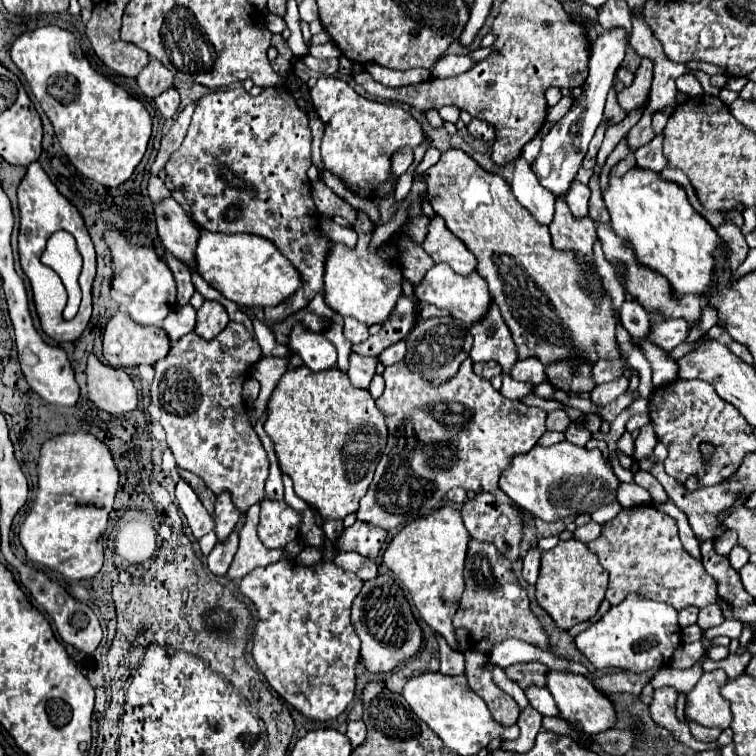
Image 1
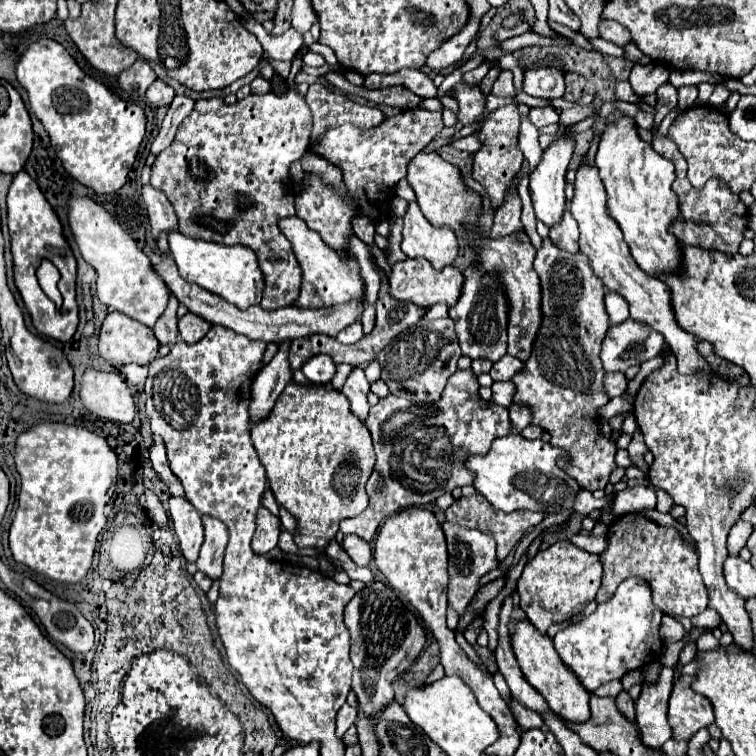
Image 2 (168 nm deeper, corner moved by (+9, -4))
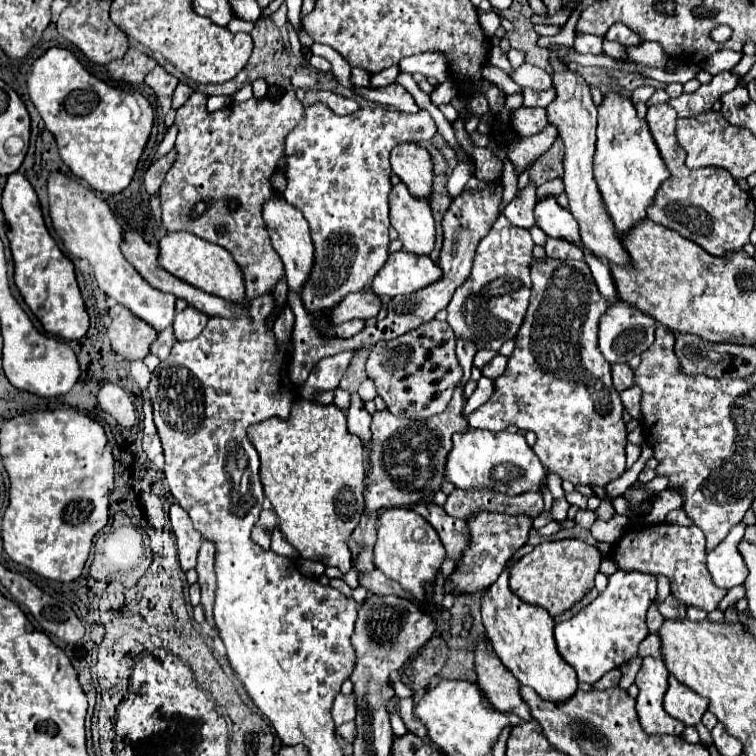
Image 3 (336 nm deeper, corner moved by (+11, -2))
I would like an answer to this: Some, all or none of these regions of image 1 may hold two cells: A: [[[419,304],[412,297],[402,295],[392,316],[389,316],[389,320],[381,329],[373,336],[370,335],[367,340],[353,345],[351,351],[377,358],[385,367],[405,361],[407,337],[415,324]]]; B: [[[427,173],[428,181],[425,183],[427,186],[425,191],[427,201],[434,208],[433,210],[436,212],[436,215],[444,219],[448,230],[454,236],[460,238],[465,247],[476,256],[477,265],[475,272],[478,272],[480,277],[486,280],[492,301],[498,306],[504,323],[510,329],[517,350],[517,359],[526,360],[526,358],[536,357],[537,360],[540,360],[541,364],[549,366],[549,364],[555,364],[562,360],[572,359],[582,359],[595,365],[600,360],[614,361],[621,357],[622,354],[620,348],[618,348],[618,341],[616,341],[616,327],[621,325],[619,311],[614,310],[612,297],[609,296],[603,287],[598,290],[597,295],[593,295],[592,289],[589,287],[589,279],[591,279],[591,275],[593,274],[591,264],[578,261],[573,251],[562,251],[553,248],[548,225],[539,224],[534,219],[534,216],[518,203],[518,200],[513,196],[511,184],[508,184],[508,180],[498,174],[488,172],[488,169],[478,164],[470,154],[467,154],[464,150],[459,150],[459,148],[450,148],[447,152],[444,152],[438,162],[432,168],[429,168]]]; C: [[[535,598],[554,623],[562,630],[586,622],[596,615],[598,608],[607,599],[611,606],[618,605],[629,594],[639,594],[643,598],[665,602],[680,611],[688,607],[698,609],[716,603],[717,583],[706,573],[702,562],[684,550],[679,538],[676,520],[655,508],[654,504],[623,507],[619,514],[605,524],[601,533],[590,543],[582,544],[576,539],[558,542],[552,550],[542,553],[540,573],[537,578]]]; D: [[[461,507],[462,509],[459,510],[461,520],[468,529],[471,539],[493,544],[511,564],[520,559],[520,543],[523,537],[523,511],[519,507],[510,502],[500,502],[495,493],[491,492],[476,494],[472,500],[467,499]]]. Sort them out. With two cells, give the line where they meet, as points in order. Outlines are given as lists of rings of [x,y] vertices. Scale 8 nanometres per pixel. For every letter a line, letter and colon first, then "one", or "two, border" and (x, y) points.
A: two, border (406, 339), (402, 338), (393, 343), (376, 357)
B: one
C: two, border (588, 545), (587, 547), (598, 558), (599, 563), (608, 575), (604, 594), (605, 598)
D: one

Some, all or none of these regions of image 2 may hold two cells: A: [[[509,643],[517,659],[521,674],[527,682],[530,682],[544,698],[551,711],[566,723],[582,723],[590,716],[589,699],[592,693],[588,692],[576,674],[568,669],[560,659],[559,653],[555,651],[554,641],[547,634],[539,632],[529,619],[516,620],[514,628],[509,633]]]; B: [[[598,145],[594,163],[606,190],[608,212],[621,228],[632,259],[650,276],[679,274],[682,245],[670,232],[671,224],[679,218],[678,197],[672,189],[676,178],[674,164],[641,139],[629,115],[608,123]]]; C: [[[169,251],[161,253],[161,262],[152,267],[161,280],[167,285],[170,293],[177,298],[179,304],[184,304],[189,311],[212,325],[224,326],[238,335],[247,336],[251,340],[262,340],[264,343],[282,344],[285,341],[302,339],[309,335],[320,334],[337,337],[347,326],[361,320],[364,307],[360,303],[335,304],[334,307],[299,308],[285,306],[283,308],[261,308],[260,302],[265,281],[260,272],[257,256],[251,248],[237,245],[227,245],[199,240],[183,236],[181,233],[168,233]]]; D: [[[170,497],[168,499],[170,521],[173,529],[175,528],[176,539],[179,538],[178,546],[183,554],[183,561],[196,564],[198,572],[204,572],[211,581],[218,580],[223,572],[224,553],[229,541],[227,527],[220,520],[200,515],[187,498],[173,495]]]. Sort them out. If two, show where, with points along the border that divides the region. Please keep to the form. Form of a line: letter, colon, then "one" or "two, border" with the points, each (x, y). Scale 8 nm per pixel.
A: one
B: one
C: two, border (169, 250), (178, 272), (188, 282), (198, 284), (242, 309), (253, 304), (259, 305)
D: two, border (202, 515), (203, 540), (194, 563)

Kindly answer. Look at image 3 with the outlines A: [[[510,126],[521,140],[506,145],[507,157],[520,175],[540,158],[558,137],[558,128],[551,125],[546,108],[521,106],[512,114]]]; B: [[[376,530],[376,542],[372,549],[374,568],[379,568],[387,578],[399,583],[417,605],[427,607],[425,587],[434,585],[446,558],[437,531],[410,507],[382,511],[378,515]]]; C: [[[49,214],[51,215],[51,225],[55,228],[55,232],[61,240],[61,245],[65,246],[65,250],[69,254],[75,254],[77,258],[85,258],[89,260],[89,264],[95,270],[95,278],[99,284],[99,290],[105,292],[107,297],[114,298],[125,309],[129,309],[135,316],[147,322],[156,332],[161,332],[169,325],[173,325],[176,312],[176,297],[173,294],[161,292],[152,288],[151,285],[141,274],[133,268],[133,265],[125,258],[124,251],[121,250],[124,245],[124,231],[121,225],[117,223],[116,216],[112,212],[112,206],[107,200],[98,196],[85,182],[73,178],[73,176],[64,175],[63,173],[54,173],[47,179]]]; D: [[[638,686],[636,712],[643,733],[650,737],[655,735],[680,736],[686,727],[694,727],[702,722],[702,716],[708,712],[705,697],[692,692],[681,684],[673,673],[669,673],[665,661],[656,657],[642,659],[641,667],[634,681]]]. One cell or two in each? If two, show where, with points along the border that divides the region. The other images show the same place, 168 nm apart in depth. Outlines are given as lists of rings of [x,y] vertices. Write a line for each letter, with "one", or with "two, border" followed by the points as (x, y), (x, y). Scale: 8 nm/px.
A: two, border (550, 123), (539, 133), (521, 137)
B: one
C: one
D: two, border (670, 673), (663, 697), (663, 708), (670, 716), (681, 721), (686, 726)

